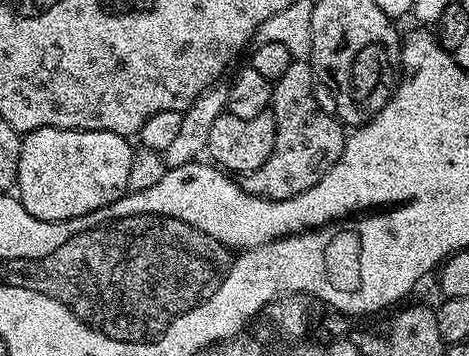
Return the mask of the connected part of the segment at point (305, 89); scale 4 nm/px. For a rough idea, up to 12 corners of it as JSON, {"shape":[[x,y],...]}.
{"shape":[[307,61],[272,87],[274,152],[247,194],[286,200],[342,156],[345,127],[320,107]]}

